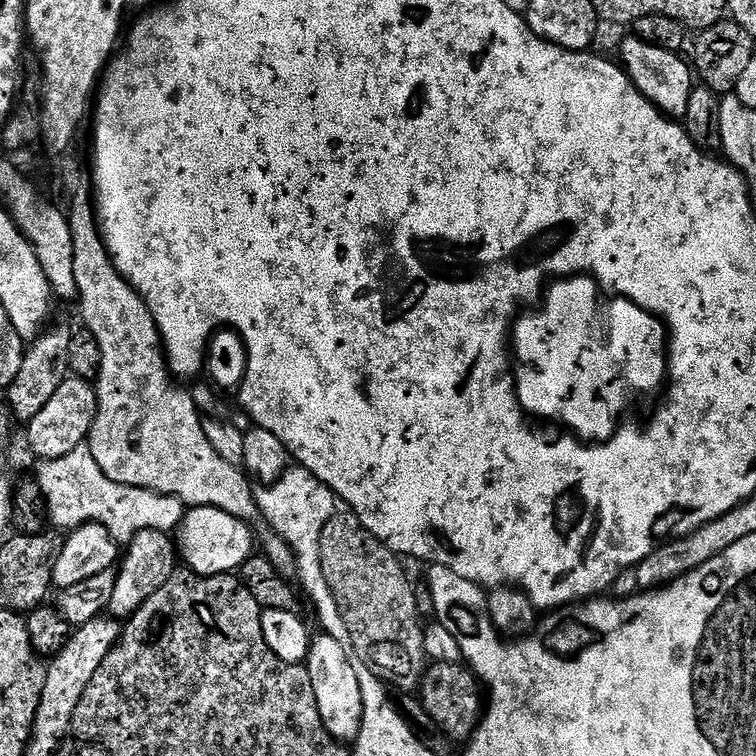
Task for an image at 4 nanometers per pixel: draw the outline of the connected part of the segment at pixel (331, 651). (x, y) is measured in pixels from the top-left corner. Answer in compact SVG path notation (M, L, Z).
M326 634L322 636L315 635L310 643L310 650L304 665L310 674L311 689L314 690L315 700L318 702L319 713L322 714L324 725L327 732L336 740L341 742L352 742L358 733L360 733L362 710L361 694L361 675L357 674L353 664L348 661L350 657L347 647L336 638Z

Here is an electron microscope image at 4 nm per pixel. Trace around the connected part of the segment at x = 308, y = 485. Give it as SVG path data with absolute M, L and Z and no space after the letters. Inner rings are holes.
M299 466L289 467L286 471L284 471L282 475L279 476L278 479L275 480L275 482L270 485L261 487L259 490L261 492L257 491L254 496L255 507L258 509L258 512L260 508L261 514L264 515L265 522L268 523L274 531L276 531L275 535L288 545L288 550L294 557L294 576L297 576L297 578L300 579L301 585L299 584L299 587L302 589L302 592L302 587L304 587L304 592L306 595L308 595L309 602L312 603L314 607L316 607L316 612L321 616L322 619L333 620L333 622L339 621L340 611L338 610L338 602L334 602L334 594L330 590L330 582L326 582L326 574L322 574L322 558L320 557L320 539L322 538L322 530L324 529L324 524L326 522L330 522L330 518L335 514L335 512L338 511L338 501L335 494L332 493L332 491L328 489L328 487L326 487L318 477L316 477L314 474L310 474L310 470L306 470L305 468L301 468Z

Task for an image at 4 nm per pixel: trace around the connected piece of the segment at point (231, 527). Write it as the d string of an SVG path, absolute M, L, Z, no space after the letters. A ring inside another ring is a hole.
M191 507L178 529L178 550L183 563L199 576L217 576L239 569L255 549L252 532L244 522L221 508Z

